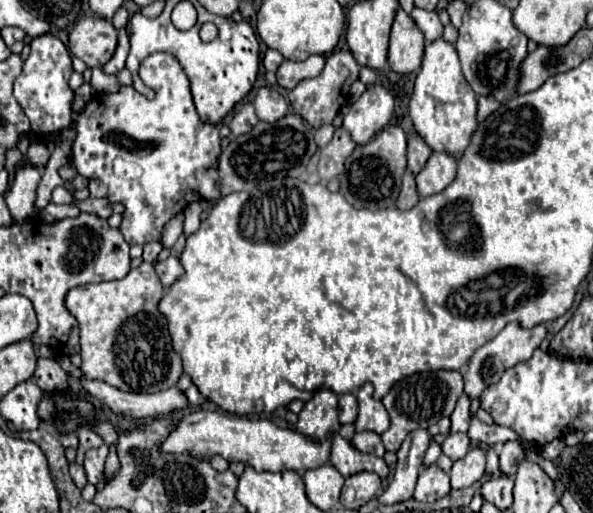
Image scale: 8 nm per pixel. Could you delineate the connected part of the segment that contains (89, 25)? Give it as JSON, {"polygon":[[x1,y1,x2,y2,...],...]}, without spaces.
{"polygon":[[82,16,72,32,68,50,78,56,90,68,102,68,116,52,118,32,108,20,100,20,98,16]]}

